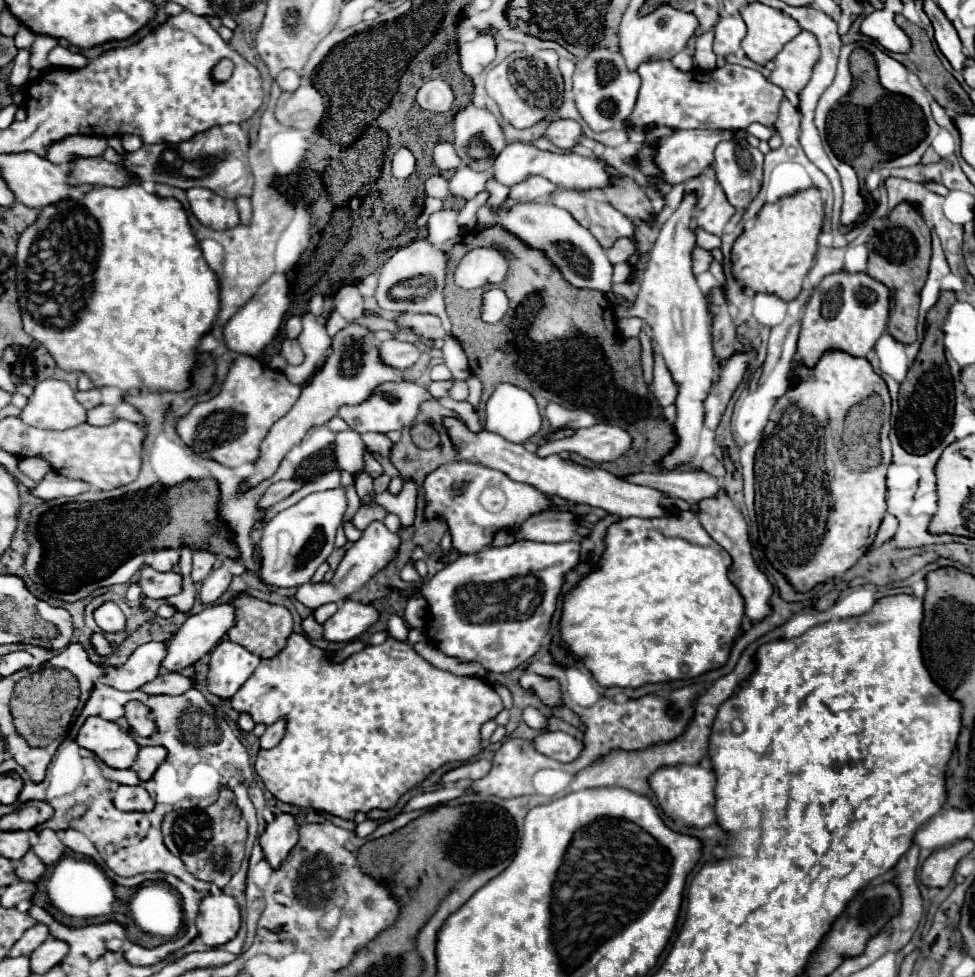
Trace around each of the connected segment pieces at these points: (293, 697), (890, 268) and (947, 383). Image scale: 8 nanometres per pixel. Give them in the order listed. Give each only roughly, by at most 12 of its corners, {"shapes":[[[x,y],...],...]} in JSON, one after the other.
{"shapes":[[[292,634],[232,706],[288,722],[256,768],[352,820],[482,750],[480,678],[390,636]],[[900,204],[868,240],[866,274],[888,286],[888,334],[916,340],[930,228]],[[954,292],[926,314],[926,334],[900,384],[896,434],[910,454],[952,426],[954,386],[940,330]]]}

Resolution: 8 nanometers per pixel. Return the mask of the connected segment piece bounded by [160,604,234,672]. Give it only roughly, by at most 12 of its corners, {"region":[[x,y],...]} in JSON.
{"region":[[214,604],[170,634],[162,668],[178,672],[212,652],[234,626]]}

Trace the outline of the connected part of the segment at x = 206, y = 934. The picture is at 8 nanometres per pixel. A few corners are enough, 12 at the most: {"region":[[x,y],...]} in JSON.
{"region":[[210,894],[196,918],[208,946],[230,942],[240,928],[238,902]]}

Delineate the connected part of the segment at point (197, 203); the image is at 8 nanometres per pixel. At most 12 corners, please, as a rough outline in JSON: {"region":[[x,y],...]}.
{"region":[[188,188],[192,214],[208,228],[240,224],[234,200]]}

